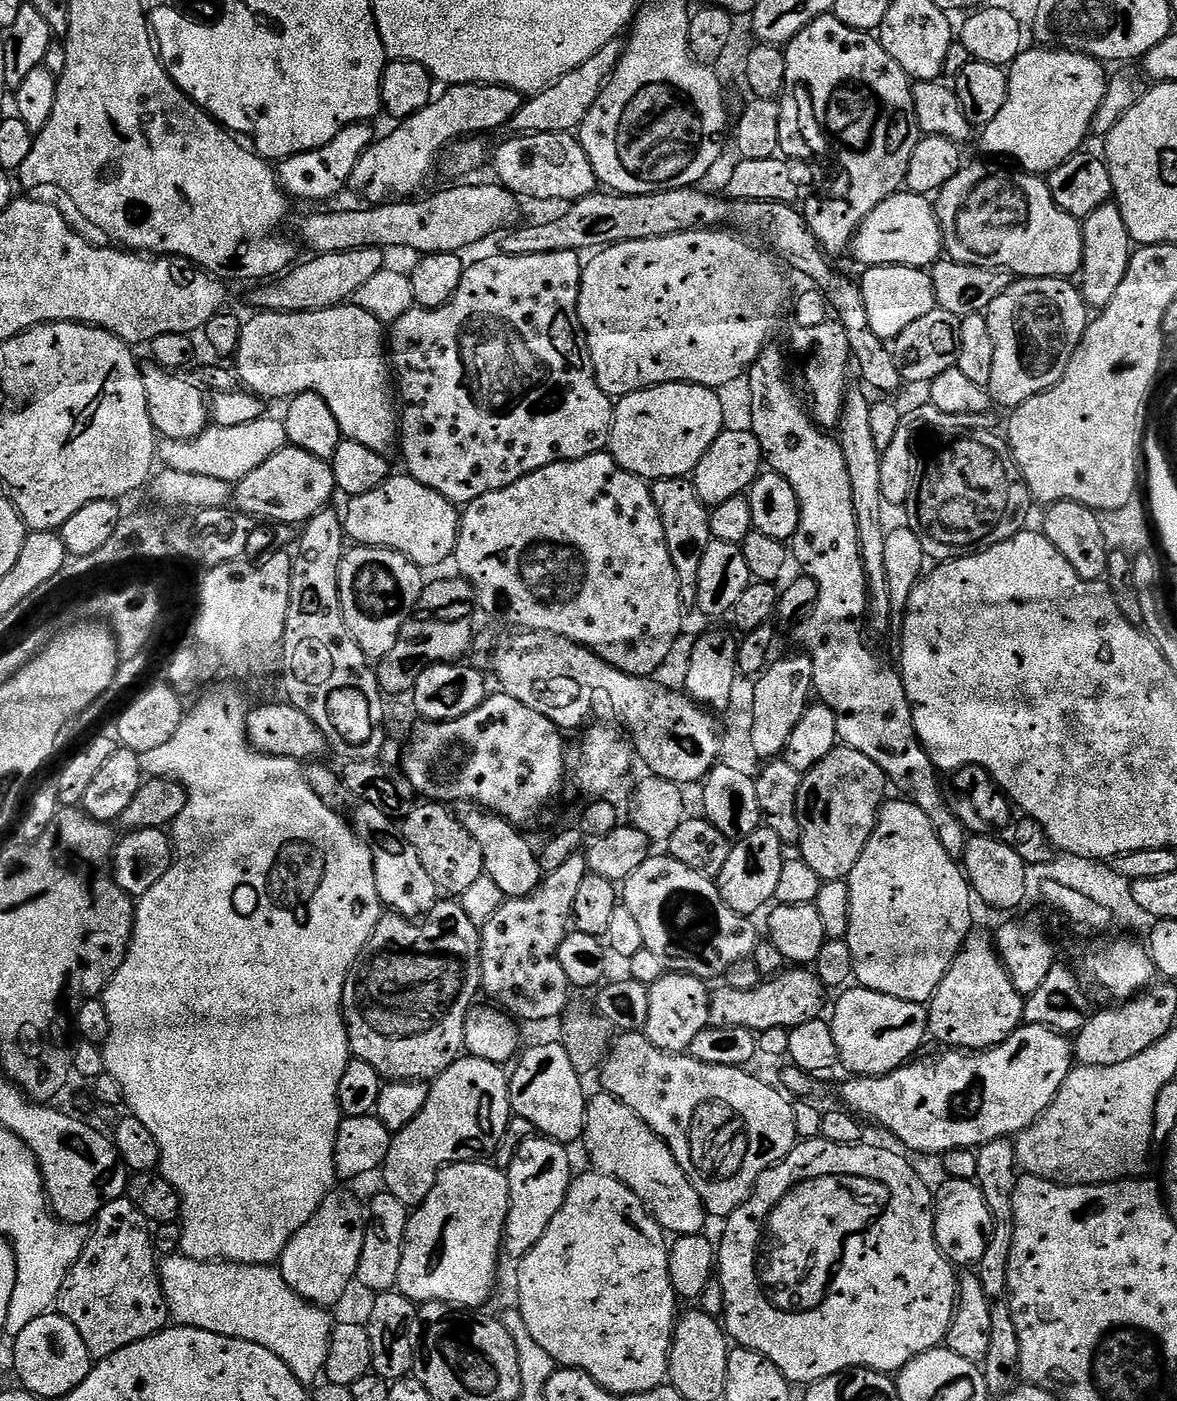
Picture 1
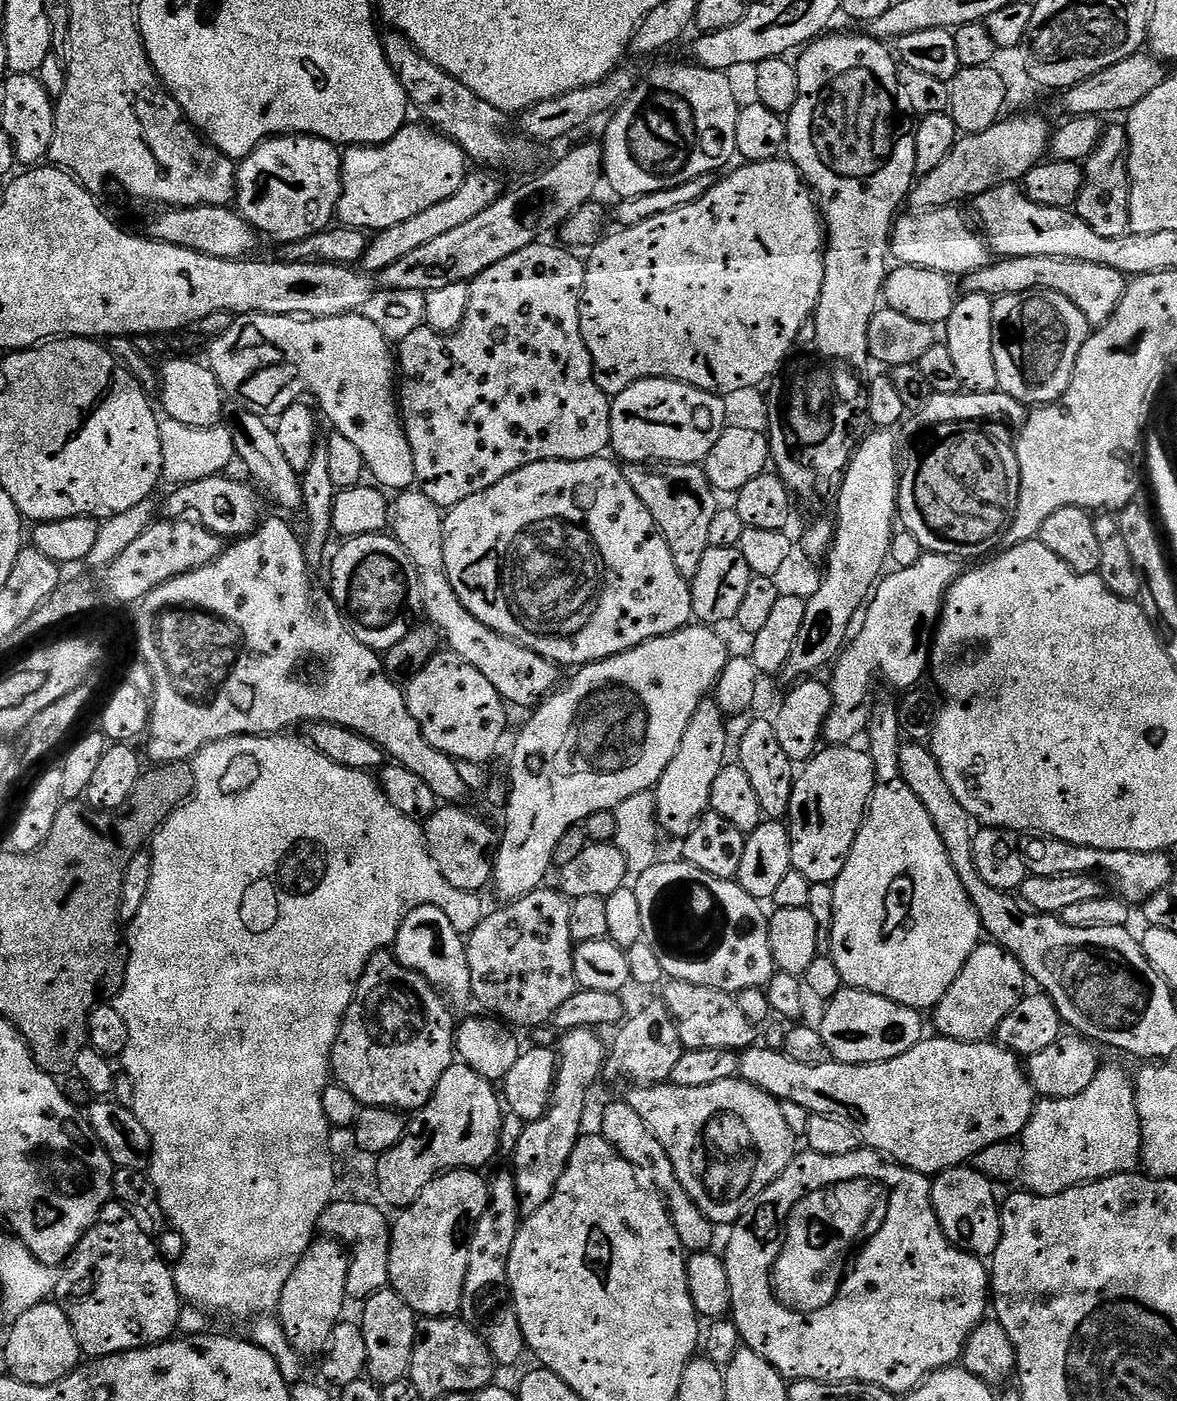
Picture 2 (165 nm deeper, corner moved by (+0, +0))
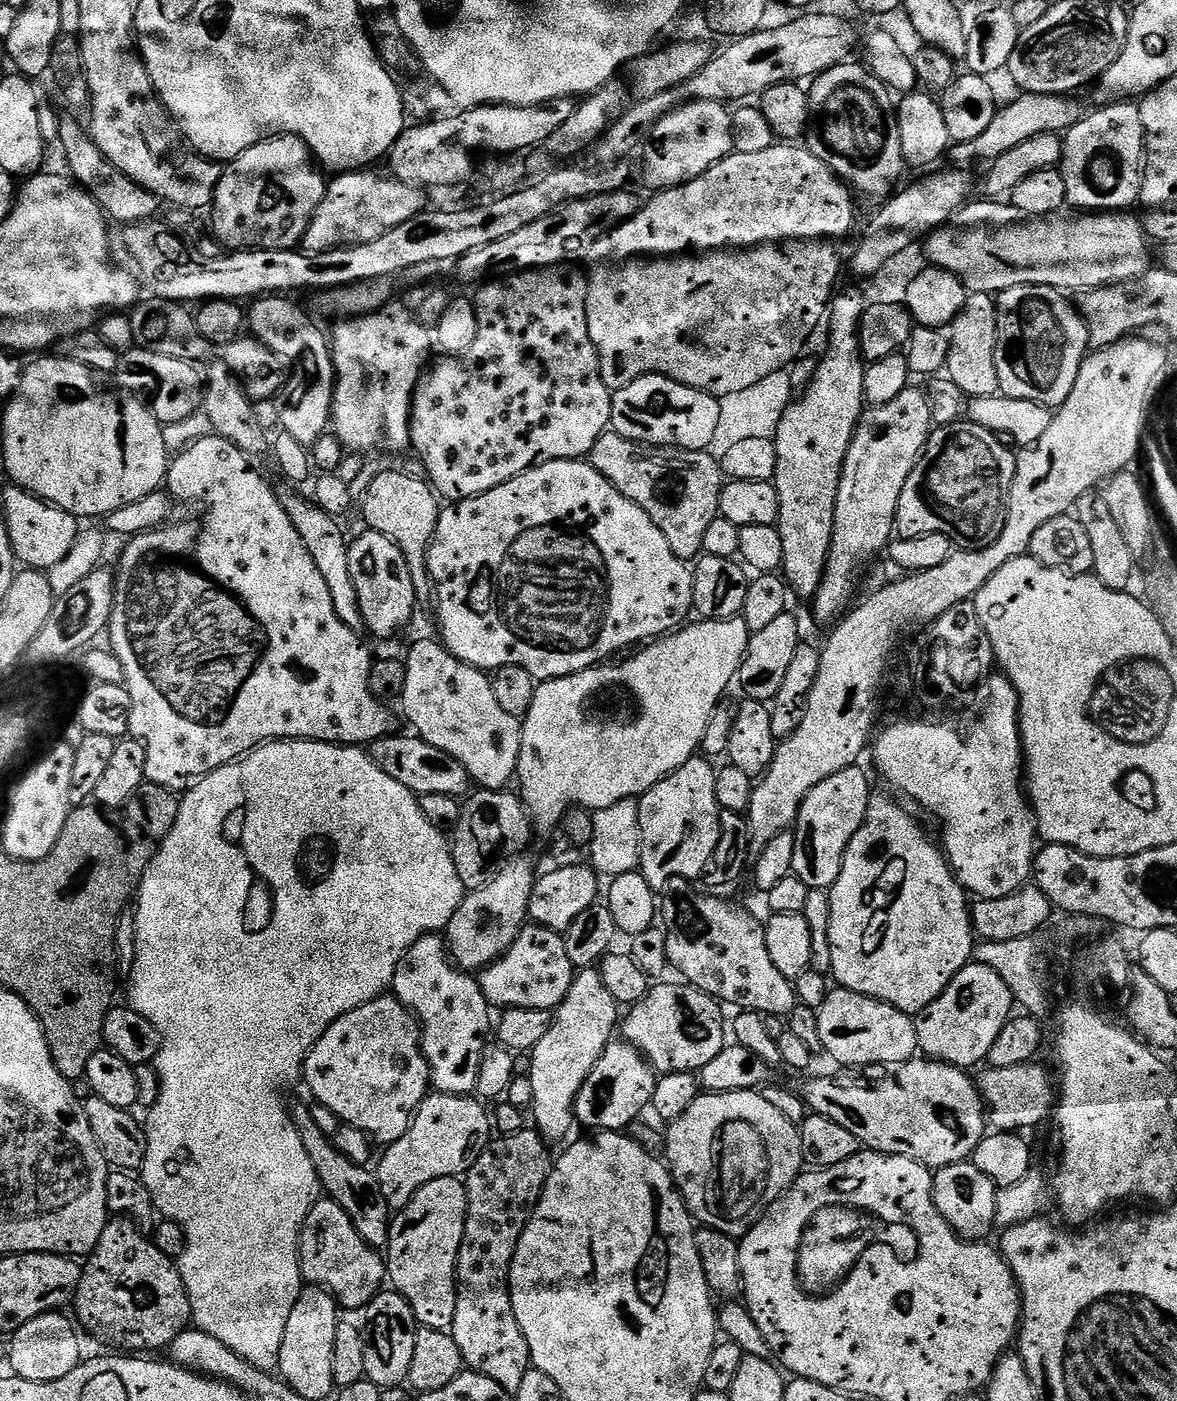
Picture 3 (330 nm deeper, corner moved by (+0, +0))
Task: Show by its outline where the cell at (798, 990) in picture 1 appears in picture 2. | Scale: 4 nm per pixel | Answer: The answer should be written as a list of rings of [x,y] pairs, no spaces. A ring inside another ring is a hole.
[[[669,979],[662,991],[662,1003],[667,1006],[672,1021],[676,1023],[678,1038],[685,1049],[730,1050],[741,1053],[757,1043],[757,1025],[752,1024],[746,1014],[742,1014],[733,993],[674,979]]]

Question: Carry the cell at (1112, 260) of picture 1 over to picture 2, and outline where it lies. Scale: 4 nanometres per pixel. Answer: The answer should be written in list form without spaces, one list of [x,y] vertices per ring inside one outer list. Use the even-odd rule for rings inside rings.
[[[1105,127],[1100,134],[1098,146],[1094,146],[1088,159],[1083,161],[1084,185],[1074,205],[1077,216],[1102,238],[1127,236],[1130,229],[1128,219],[1128,129]]]

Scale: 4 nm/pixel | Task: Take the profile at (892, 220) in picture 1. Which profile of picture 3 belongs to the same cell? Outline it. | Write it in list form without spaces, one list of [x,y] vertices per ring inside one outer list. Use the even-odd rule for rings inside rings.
[[[988,198],[981,201],[981,204],[965,204],[956,213],[954,222],[936,229],[926,240],[927,263],[954,273],[969,293],[999,294],[1014,286],[1041,284],[1079,294],[1090,288],[1123,286],[1150,271],[1154,256],[1148,253],[1149,237],[1143,223],[1127,211],[1072,214],[1076,216],[1027,216],[1008,202],[993,202]]]

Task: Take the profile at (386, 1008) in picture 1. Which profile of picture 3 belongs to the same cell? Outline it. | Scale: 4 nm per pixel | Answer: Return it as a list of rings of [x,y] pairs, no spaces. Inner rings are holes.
[[[385,994],[355,1008],[335,1020],[308,1051],[302,1080],[312,1091],[311,1099],[326,1106],[326,1110],[334,1110],[341,1125],[356,1127],[380,1146],[398,1142],[412,1124],[416,1109],[430,1092],[428,1063],[420,1048],[420,1025],[416,1017],[392,994]]]

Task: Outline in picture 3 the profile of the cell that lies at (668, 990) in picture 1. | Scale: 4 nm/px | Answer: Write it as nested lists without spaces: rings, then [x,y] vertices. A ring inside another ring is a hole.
[[[620,1038],[613,1039],[611,1044],[605,1046],[602,1058],[598,1058],[594,1070],[590,1070],[590,1078],[586,1078],[582,1090],[578,1090],[575,1119],[600,1132],[619,1132],[627,1129],[627,1124],[635,1125],[640,1111],[651,1105],[657,1079],[652,1065],[633,1044]]]

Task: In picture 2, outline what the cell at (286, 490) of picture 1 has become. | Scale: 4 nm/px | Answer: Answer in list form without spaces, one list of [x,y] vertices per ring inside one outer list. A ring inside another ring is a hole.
[[[221,474],[179,485],[168,496],[167,519],[191,521],[194,518],[197,524],[221,538],[251,536],[262,523],[261,493],[251,483],[243,484],[240,480],[227,480],[228,478],[227,475]]]

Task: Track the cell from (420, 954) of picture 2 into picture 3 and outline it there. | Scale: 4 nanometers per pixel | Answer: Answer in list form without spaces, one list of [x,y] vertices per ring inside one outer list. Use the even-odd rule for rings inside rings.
[[[429,934],[418,938],[418,942],[406,950],[402,962],[398,962],[391,991],[396,999],[406,1005],[420,1025],[420,1048],[428,1063],[431,1087],[445,1096],[472,1096],[476,1092],[479,1067],[482,1066],[486,1049],[484,1039],[490,1036],[494,1028],[494,1016],[492,1020],[490,1005],[483,996],[479,979],[454,963],[443,935]]]

